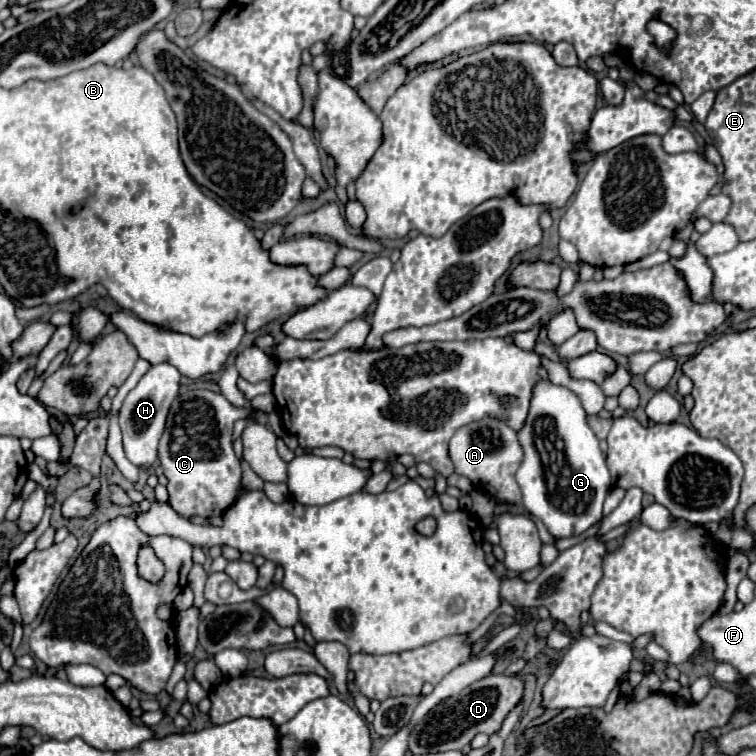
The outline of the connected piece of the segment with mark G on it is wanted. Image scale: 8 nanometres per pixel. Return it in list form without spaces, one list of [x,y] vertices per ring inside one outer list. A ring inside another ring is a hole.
[[[550,380],[536,382],[532,388],[530,412],[524,426],[518,430],[524,460],[516,472],[516,482],[522,490],[524,508],[540,518],[548,532],[556,538],[578,536],[602,518],[602,504],[610,490],[610,472],[606,468],[606,456],[598,446],[598,438],[588,426],[586,412],[574,392],[564,386],[554,386]]]

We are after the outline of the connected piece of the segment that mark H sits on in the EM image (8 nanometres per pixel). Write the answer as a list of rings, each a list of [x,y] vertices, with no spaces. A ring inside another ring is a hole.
[[[154,364],[138,382],[138,386],[126,396],[122,410],[120,410],[120,430],[122,430],[122,444],[126,458],[142,468],[150,470],[158,460],[158,440],[164,432],[164,422],[170,410],[172,400],[178,396],[180,388],[180,372],[172,364]]]

